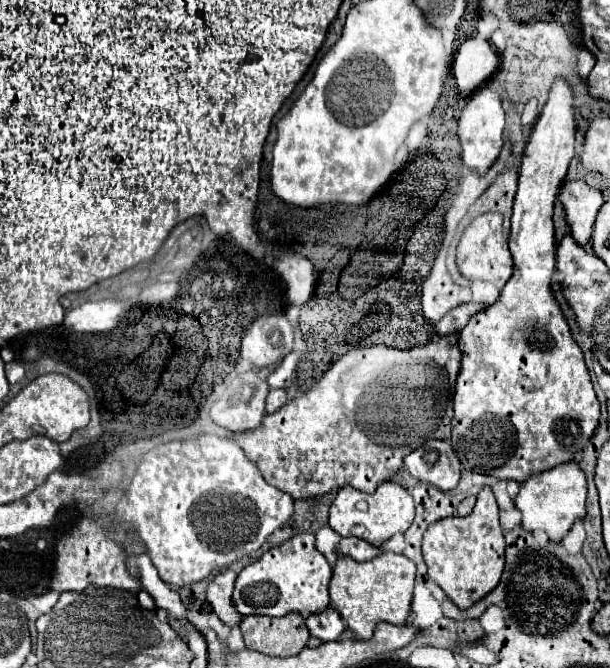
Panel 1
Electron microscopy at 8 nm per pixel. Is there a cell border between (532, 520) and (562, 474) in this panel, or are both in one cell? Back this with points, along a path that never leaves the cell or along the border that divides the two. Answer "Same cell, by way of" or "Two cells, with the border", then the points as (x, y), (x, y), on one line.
Same cell, by way of (536, 518)

